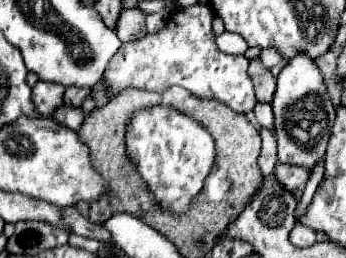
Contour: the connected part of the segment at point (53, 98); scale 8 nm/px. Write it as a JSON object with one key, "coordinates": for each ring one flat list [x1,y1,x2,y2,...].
{"coordinates":[[38,81,32,89,32,99,36,103,36,111,38,115,52,115,52,111,56,107,62,105,64,101,64,89,66,87,60,87,60,83,44,83,44,81]]}

